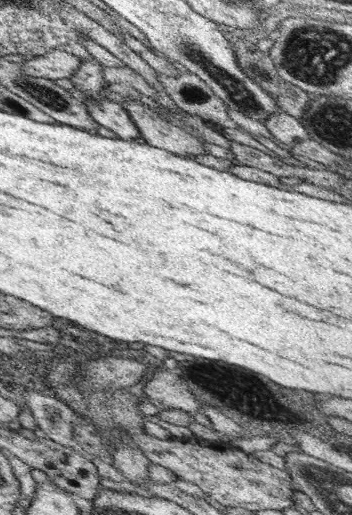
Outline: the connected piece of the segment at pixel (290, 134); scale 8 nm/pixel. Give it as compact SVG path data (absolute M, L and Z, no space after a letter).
M280 108L278 113L270 115L266 121L266 129L271 133L273 139L277 139L284 145L296 145L300 139L310 139L310 134L306 131L306 128L302 126L299 118L295 118L292 115L284 112Z

